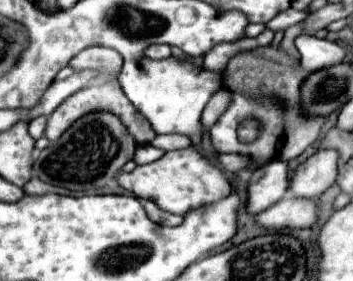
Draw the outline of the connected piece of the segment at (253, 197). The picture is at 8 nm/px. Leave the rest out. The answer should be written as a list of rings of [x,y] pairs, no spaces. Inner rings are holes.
[[[272,160],[266,166],[252,172],[248,180],[246,212],[258,214],[278,202],[288,190],[288,166],[282,160]]]

